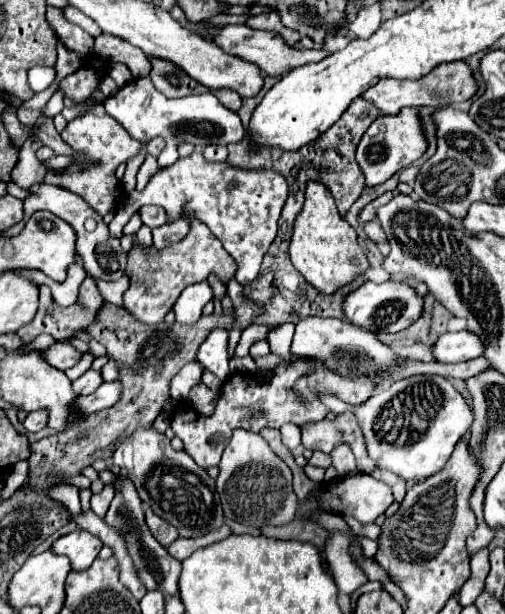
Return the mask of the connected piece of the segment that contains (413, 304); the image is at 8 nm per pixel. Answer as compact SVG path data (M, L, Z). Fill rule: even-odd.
M365 281L359 289L351 291L345 299L343 299L343 313L345 319L365 331L371 333L397 333L403 331L405 327L409 327L423 311L423 295L417 293L413 287L409 287L407 283L399 283L399 281L385 281L381 285L373 283L373 281Z

